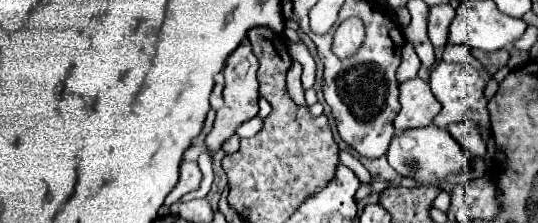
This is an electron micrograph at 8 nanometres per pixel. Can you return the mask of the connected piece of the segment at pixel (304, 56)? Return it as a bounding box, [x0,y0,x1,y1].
[289,44,315,88]

